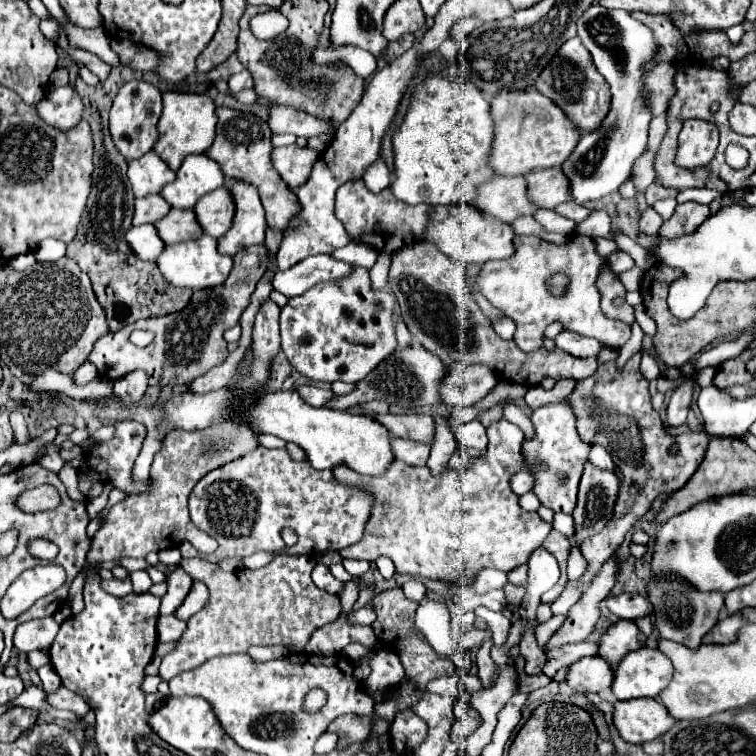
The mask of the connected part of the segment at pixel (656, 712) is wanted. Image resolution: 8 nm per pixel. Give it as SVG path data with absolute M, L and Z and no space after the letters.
M637 698L613 704L613 724L619 736L631 744L643 744L663 736L675 720L655 698Z

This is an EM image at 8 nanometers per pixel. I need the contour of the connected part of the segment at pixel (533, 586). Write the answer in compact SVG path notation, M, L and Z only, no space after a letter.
M537 548L533 552L527 566L529 566L529 582L527 582L527 592L521 602L521 610L519 610L525 626L529 626L529 622L535 620L535 610L541 604L541 600L539 600L541 594L547 592L549 588L553 588L555 582L559 580L557 560L543 548Z

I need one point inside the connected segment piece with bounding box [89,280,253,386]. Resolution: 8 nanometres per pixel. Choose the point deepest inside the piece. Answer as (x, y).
(187, 344)

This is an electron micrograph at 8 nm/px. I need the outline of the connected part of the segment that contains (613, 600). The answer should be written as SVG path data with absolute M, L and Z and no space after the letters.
M621 592L617 596L607 596L605 604L607 604L611 614L615 614L617 618L625 618L625 620L635 620L639 616L649 616L649 612L651 612L649 600L639 596L639 594Z

